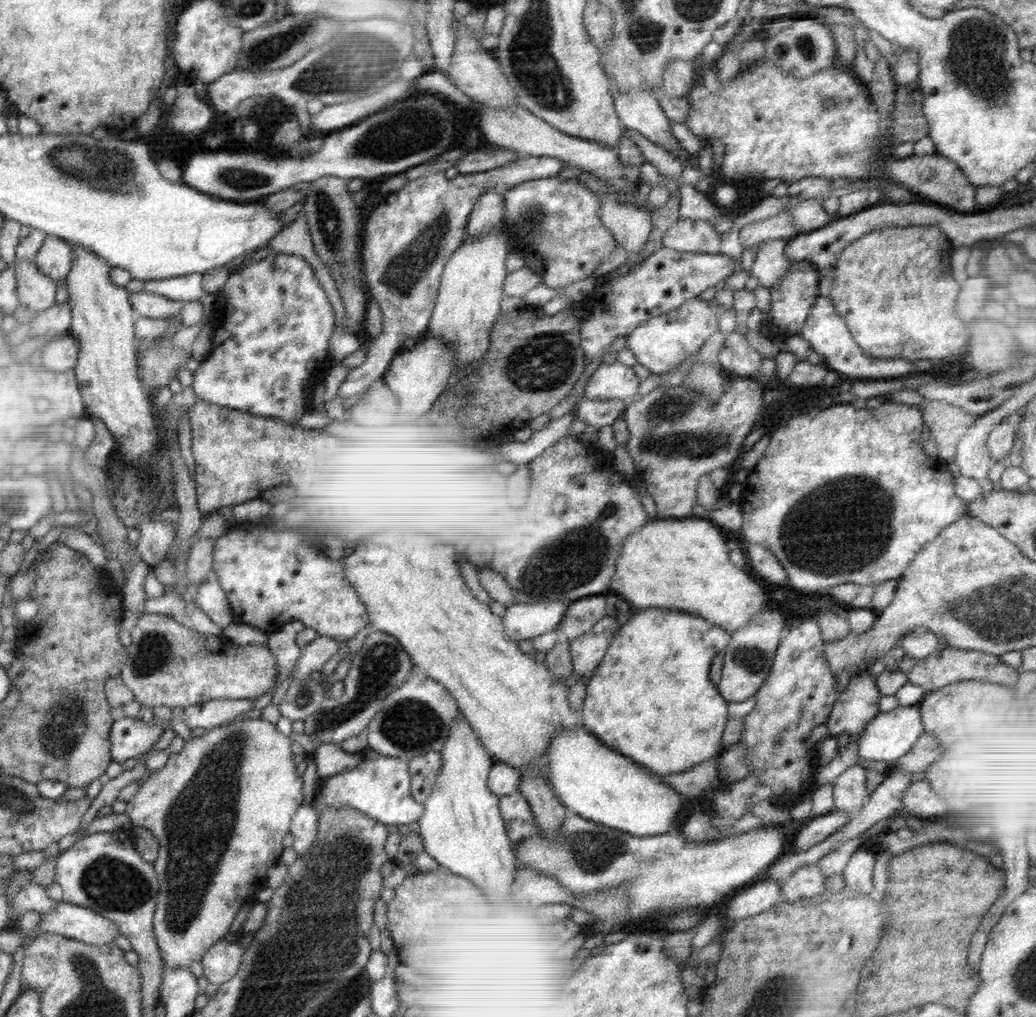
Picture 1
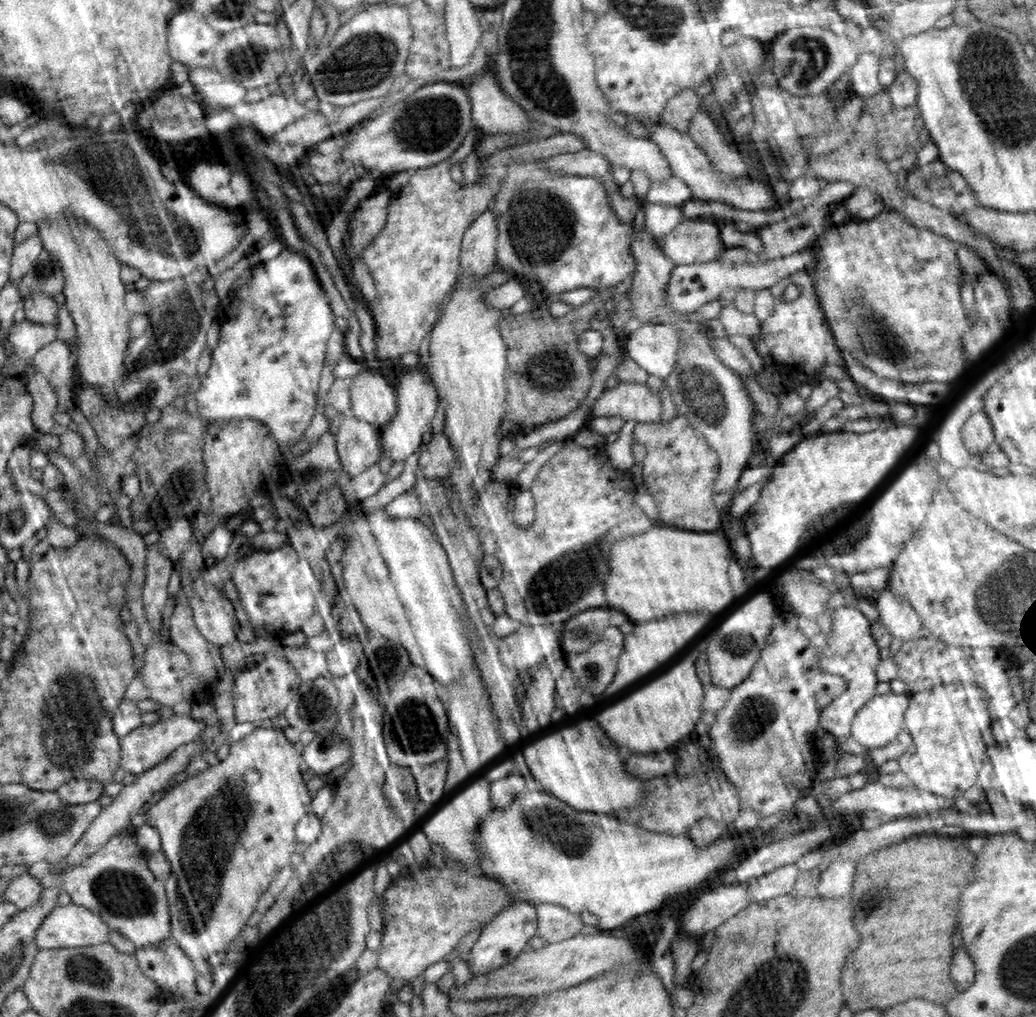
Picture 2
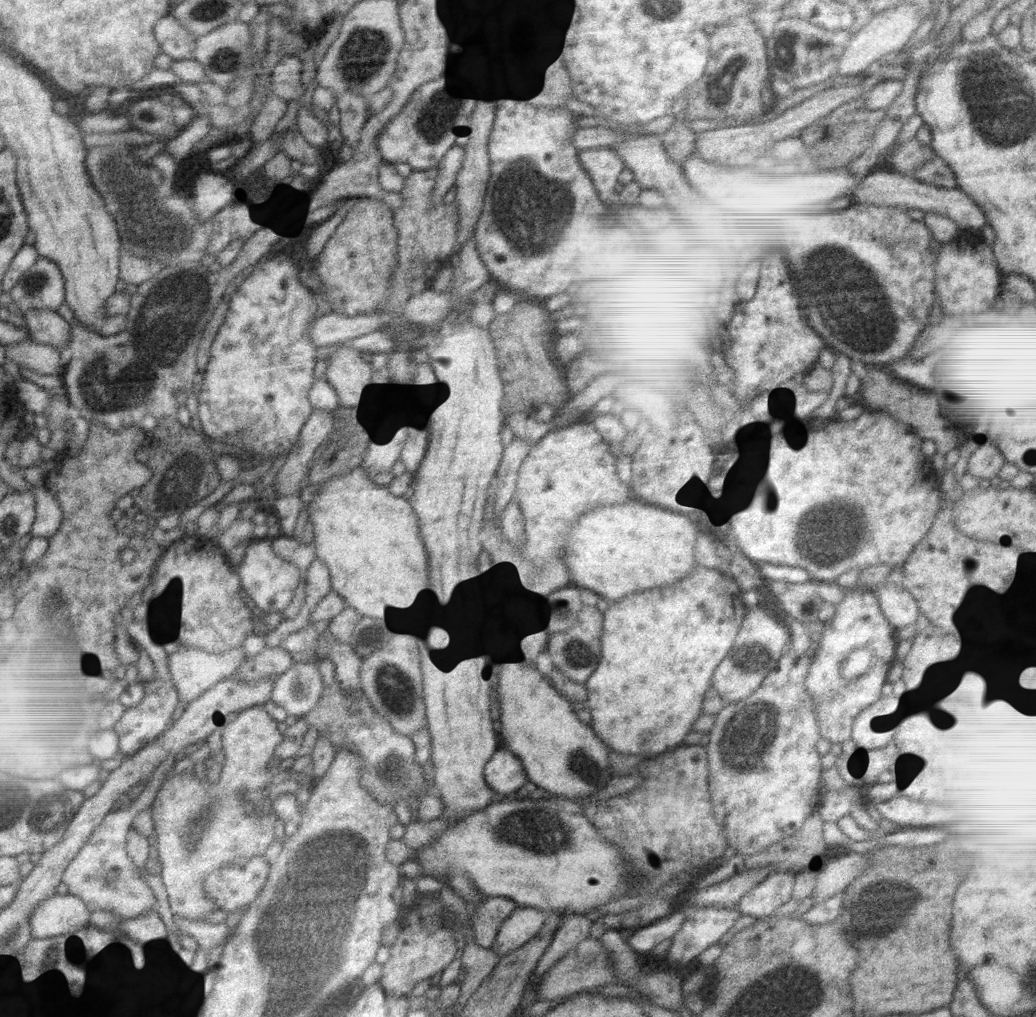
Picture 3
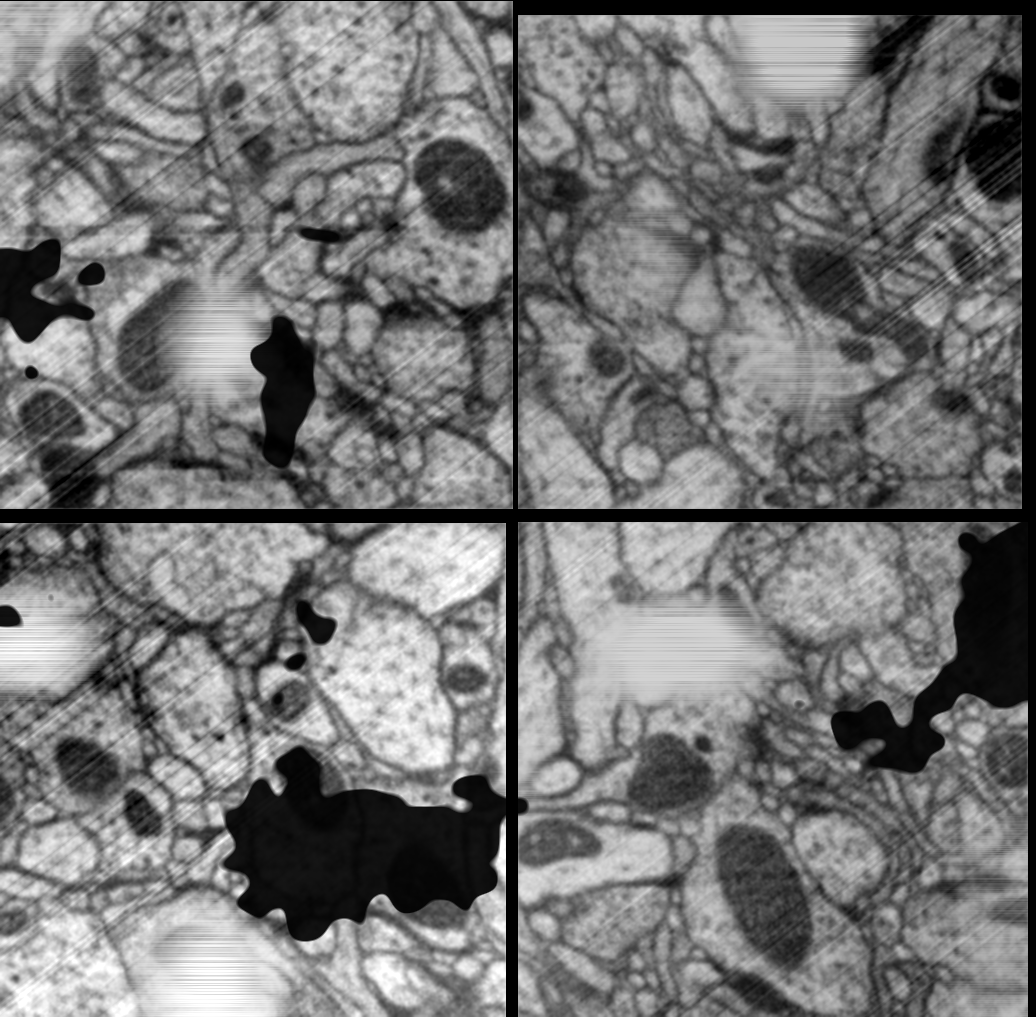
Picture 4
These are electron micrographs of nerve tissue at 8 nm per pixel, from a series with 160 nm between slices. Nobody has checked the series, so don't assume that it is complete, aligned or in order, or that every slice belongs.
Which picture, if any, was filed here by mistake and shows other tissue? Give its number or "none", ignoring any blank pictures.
none

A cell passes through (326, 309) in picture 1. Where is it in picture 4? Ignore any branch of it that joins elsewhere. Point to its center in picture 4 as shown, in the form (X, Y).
(753, 362)

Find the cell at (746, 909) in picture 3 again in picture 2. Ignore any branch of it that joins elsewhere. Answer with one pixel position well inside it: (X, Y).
(778, 882)

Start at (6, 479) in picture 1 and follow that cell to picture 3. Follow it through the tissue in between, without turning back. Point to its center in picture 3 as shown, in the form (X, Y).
(7, 520)

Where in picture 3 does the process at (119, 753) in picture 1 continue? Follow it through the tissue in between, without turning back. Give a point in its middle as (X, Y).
(140, 725)

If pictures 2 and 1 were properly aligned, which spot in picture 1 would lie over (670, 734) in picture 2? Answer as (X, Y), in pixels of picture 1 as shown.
(680, 746)

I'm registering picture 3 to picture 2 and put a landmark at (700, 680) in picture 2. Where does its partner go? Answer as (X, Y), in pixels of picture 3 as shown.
(712, 694)

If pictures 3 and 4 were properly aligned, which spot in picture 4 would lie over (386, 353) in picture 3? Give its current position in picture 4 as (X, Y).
(615, 353)

